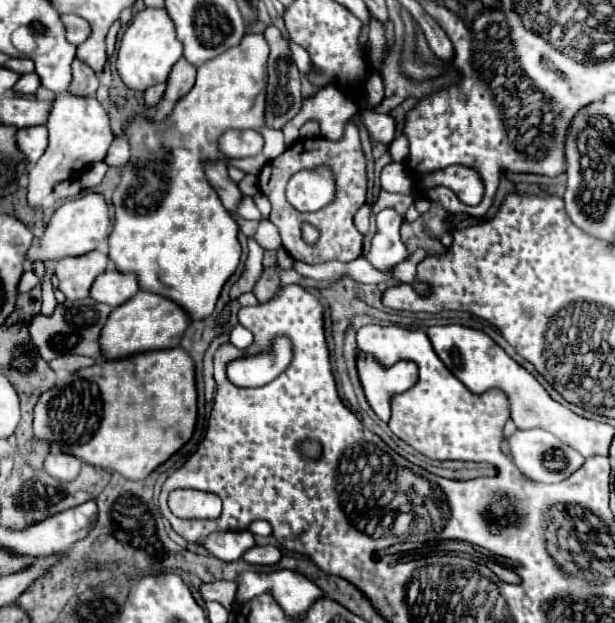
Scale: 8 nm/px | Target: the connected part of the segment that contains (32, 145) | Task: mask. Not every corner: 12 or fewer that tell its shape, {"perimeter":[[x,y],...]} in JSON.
{"perimeter":[[47,128],[17,130],[17,148],[33,166],[45,152]]}

